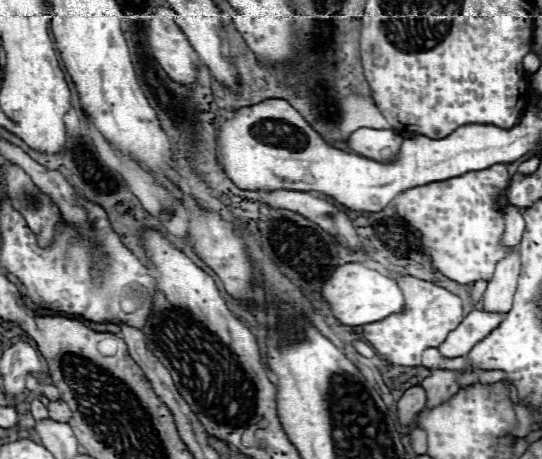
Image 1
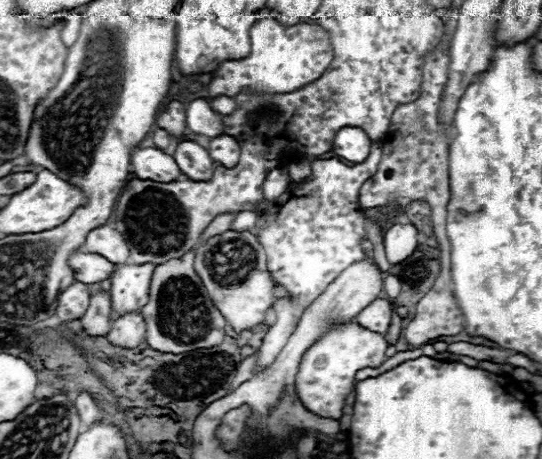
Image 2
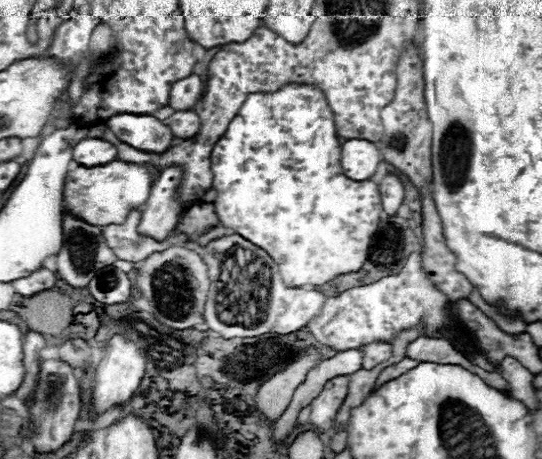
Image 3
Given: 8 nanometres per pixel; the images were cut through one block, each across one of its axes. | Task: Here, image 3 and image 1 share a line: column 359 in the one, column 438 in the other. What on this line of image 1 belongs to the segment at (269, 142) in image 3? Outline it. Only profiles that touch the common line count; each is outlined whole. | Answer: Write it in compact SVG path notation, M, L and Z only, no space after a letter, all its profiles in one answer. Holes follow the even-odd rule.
M494 164L486 170L466 172L450 180L400 192L394 198L394 210L412 230L420 232L422 254L440 274L458 284L490 280L498 260L510 252L508 246L502 246L504 206L500 210L496 202L496 196L506 190L508 184L506 164Z

